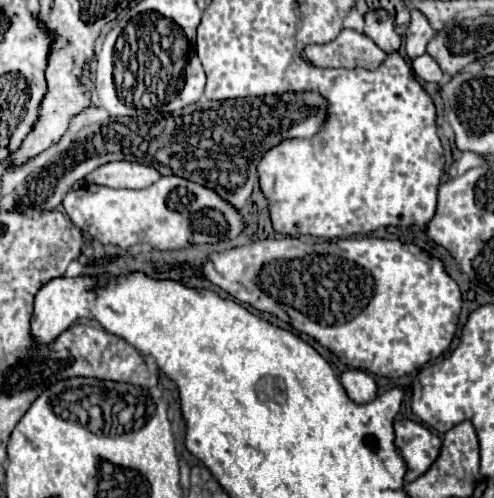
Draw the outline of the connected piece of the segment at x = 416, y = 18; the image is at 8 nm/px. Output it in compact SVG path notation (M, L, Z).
M412 10L410 14L412 14L412 20L406 32L406 52L410 58L416 58L426 52L426 46L434 38L434 32L428 20L418 10Z

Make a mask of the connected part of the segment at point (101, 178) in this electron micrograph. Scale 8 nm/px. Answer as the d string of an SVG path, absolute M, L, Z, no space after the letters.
M110 162L90 172L84 180L86 184L98 184L108 188L146 188L158 178L160 174L150 166L134 162Z

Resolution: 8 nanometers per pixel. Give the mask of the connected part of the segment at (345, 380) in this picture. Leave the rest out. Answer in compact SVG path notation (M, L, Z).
M344 370L340 376L340 382L344 386L344 390L348 392L348 396L358 402L370 402L374 400L374 390L376 390L376 382L368 372L362 370Z

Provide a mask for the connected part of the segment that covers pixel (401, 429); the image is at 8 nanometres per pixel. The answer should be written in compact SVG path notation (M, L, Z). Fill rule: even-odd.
M408 418L394 422L394 430L396 430L396 448L408 464L406 482L414 482L422 474L426 474L428 468L436 462L436 458L440 456L442 440L426 426L412 422Z

